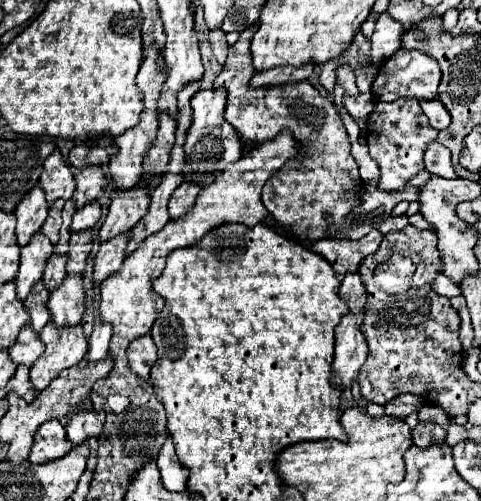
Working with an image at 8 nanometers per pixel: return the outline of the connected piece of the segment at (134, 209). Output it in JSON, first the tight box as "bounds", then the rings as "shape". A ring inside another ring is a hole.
{"bounds":[100,185,150,241],"shape":[[[138,185],[134,191],[126,191],[126,195],[114,195],[112,191],[112,203],[106,215],[104,225],[100,227],[100,241],[108,241],[116,235],[122,235],[130,231],[148,211],[150,197],[146,191],[142,191],[142,185]]]}

